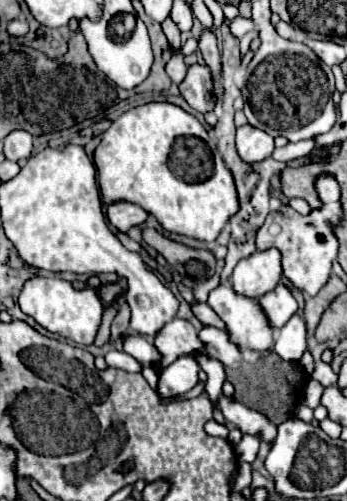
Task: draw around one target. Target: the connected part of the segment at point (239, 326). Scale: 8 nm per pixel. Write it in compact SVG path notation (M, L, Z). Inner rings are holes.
M221 283L209 293L207 305L221 317L225 323L225 331L229 335L229 341L232 341L241 349L241 351L267 351L273 347L273 327L269 325L267 315L263 313L259 299L257 297L245 297L233 291L231 283Z

